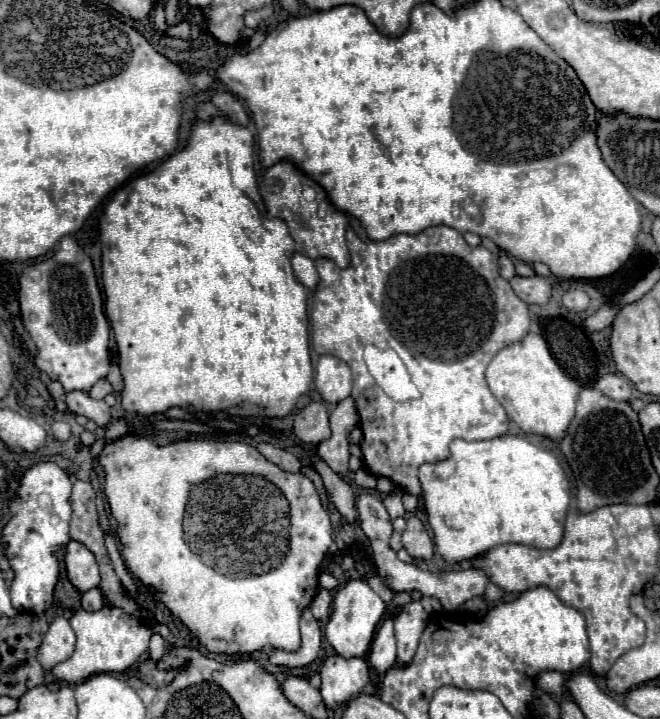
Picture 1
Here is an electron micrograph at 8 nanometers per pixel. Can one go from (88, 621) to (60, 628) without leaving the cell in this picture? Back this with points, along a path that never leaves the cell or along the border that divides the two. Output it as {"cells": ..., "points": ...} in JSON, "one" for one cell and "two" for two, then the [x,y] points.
{"cells":"two","points":[[49,673],[56,664],[64,662],[74,653],[77,638],[72,630],[72,626],[70,626],[69,620]]}

